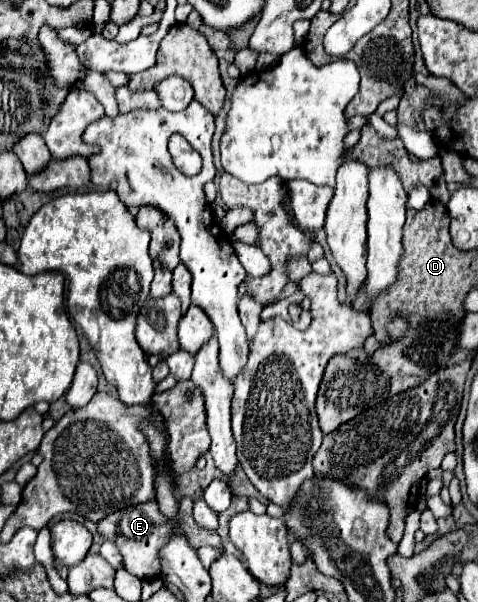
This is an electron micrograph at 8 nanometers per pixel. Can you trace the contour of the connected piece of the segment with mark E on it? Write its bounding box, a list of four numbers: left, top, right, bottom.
[98,500,172,580]

